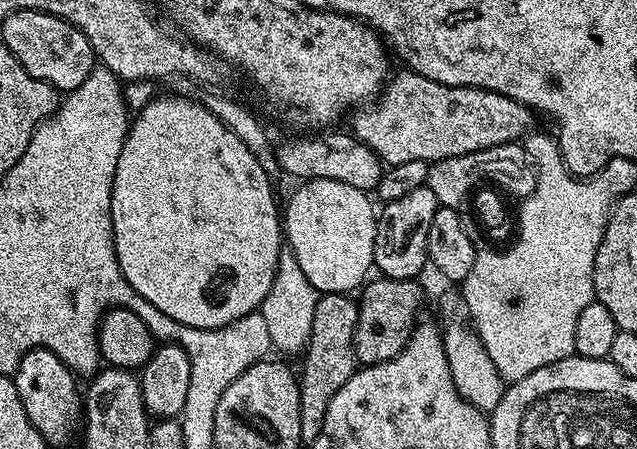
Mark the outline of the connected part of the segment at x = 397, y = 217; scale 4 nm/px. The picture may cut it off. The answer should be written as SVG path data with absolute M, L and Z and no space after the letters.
M426 185L399 197L399 201L391 201L380 208L377 215L373 266L384 278L417 279L420 271L427 267L427 233L431 233L431 221L435 218L438 206L435 193L431 193L431 189Z

